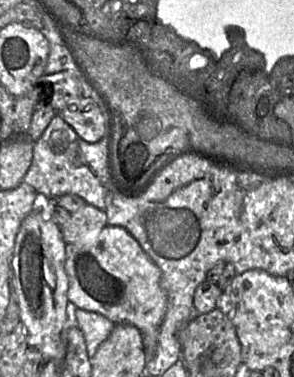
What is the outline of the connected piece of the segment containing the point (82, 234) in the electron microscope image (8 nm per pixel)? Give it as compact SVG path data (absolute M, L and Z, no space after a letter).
M87 203L71 213L68 221L59 227L66 244L87 244L95 240L106 225L105 212Z

